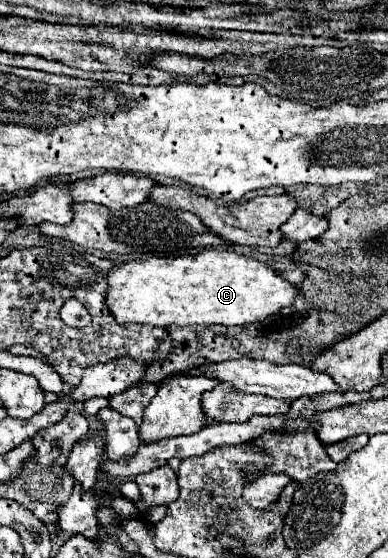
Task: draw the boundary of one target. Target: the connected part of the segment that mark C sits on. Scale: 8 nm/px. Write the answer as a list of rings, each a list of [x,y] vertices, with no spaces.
[[[205,249],[199,255],[187,255],[187,257],[149,257],[149,259],[135,259],[135,261],[127,261],[121,263],[117,267],[113,267],[113,271],[109,271],[107,275],[107,293],[105,293],[105,305],[109,309],[109,313],[115,317],[117,323],[147,323],[153,327],[187,327],[187,325],[247,325],[247,323],[257,323],[267,319],[269,315],[277,313],[283,307],[293,305],[295,297],[297,297],[297,287],[287,283],[285,279],[281,279],[281,275],[277,275],[269,265],[259,263],[255,259],[231,253],[231,251],[217,251],[217,249]]]

